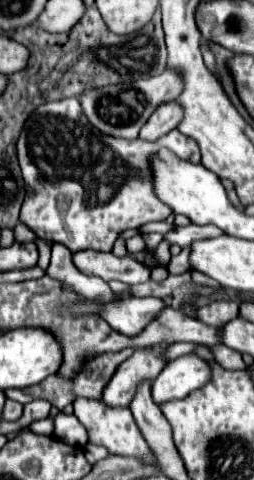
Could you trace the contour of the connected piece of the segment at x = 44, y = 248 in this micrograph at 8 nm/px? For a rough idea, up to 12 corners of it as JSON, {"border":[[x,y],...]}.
{"border":[[35,238],[33,242],[39,248],[39,268],[49,266],[51,242],[43,238]]}

